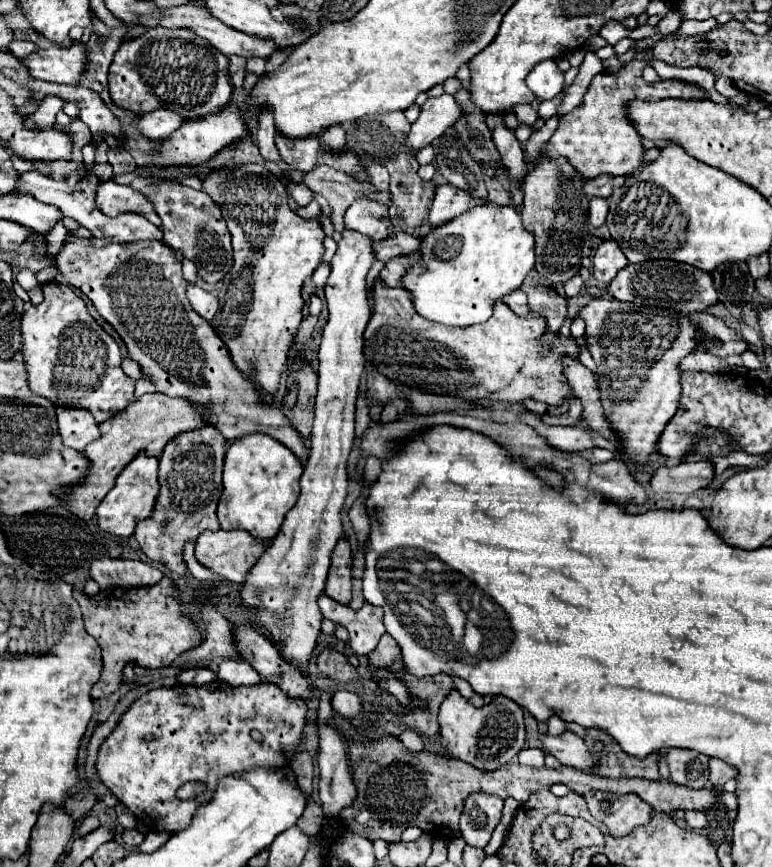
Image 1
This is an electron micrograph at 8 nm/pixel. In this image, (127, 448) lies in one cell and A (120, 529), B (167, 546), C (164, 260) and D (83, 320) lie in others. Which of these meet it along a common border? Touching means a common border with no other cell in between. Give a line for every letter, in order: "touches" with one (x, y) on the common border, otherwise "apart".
A: touches (119, 473)
B: touches (181, 433)
C: touches (189, 400)
D: touches (117, 411)

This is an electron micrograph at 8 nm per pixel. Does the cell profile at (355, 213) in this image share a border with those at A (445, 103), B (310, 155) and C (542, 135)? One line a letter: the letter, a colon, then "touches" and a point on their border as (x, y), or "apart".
A: apart
B: apart
C: apart

